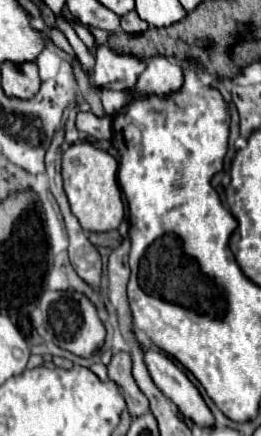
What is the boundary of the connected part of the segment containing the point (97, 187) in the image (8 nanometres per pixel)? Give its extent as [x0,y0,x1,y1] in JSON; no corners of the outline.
[63,144,125,232]

